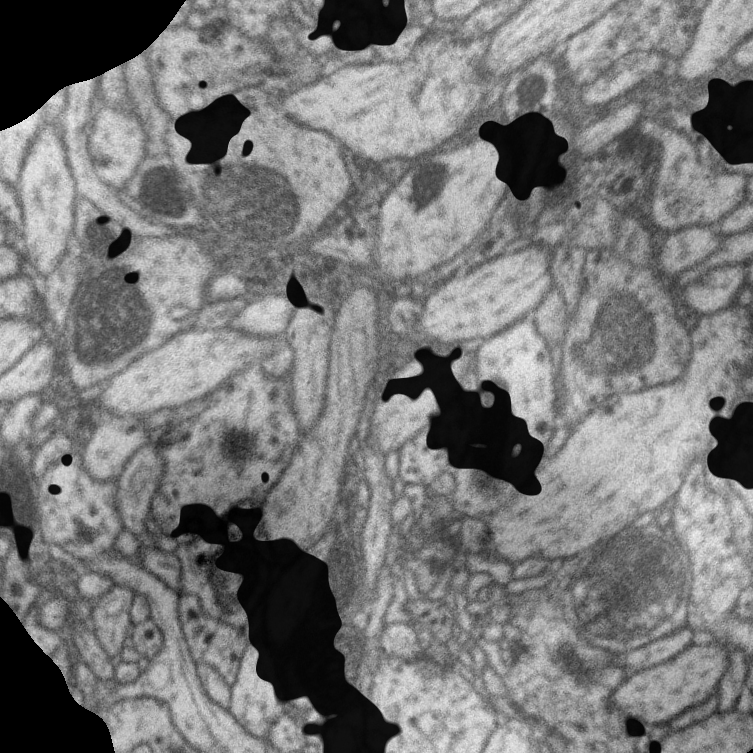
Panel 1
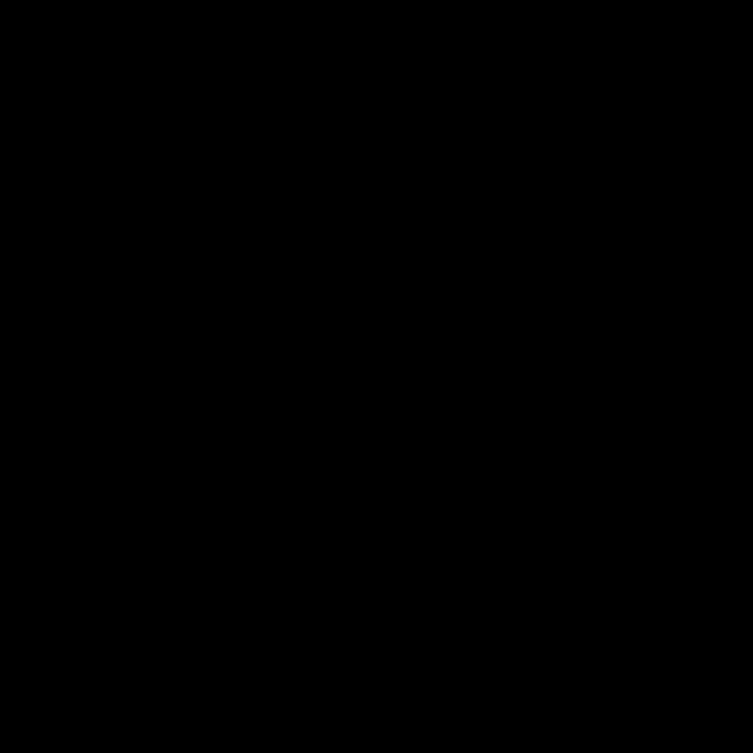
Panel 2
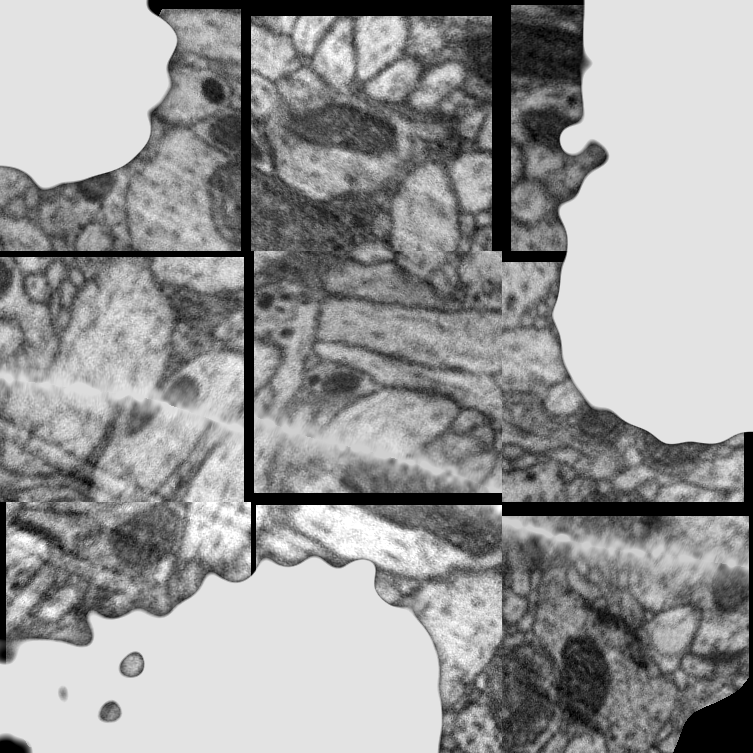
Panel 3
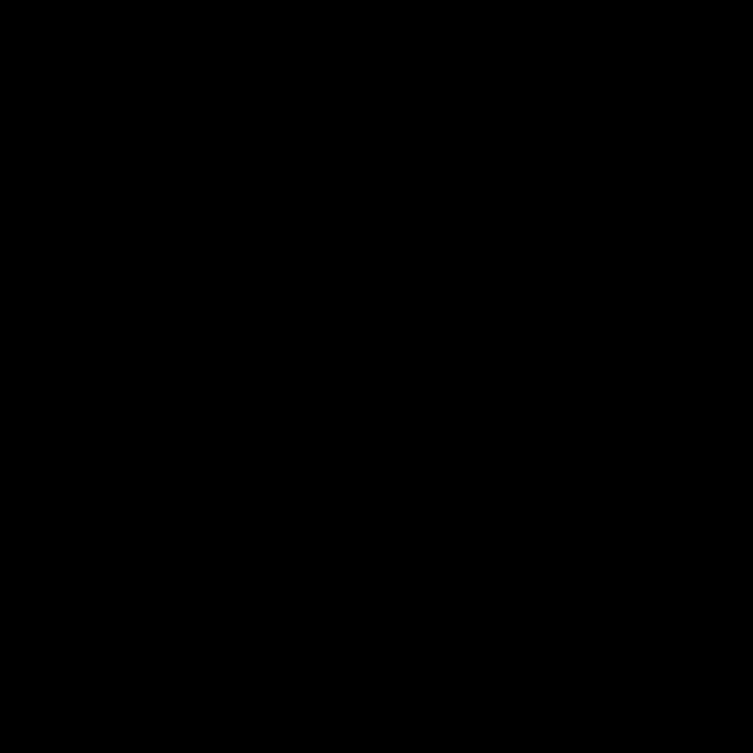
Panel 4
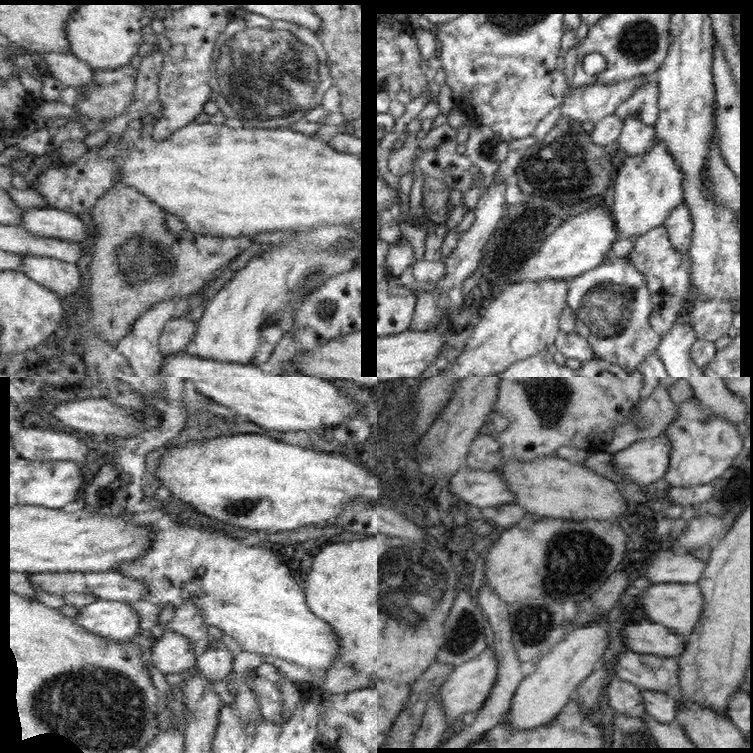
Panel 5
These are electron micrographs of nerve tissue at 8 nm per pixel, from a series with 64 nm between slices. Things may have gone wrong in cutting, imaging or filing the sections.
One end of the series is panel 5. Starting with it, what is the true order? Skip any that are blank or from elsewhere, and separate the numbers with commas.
5, 1, 3

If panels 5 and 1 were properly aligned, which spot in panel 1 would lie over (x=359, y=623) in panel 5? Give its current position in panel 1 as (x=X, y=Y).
(x=277, y=149)

